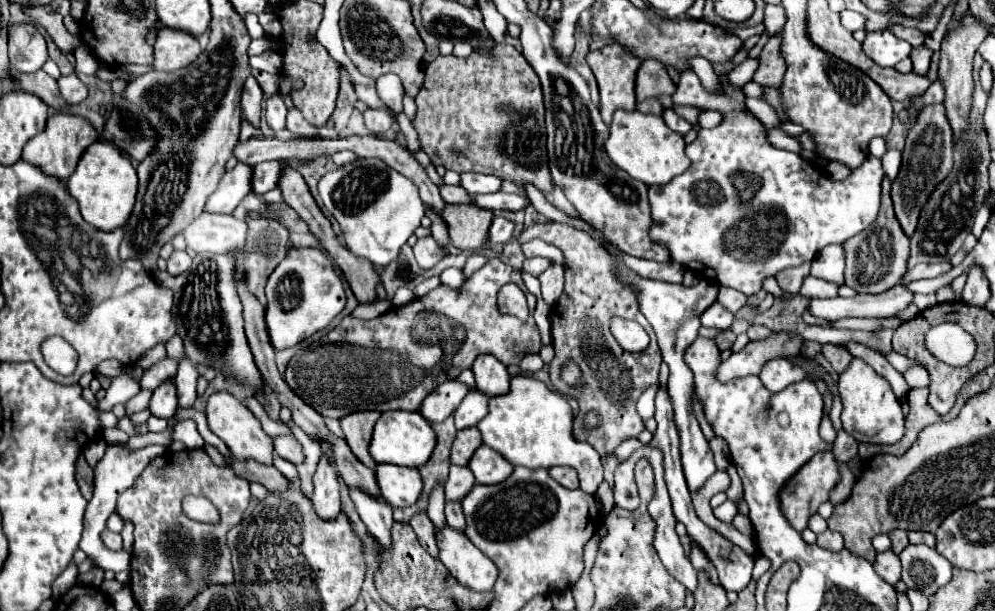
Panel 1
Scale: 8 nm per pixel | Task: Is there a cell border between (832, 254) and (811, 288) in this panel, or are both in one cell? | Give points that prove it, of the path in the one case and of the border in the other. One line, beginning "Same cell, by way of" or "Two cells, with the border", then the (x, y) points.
Two cells, with the border (810, 274), (813, 275), (813, 277), (818, 277), (819, 279), (828, 281), (829, 283), (834, 283), (835, 285), (837, 285), (838, 288)

